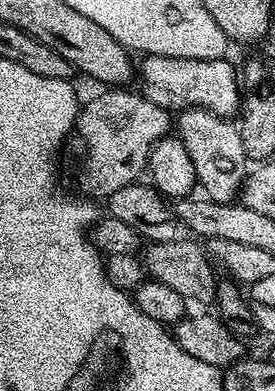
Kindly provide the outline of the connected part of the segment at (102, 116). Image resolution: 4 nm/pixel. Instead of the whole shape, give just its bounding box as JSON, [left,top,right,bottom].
[75,86,171,198]

